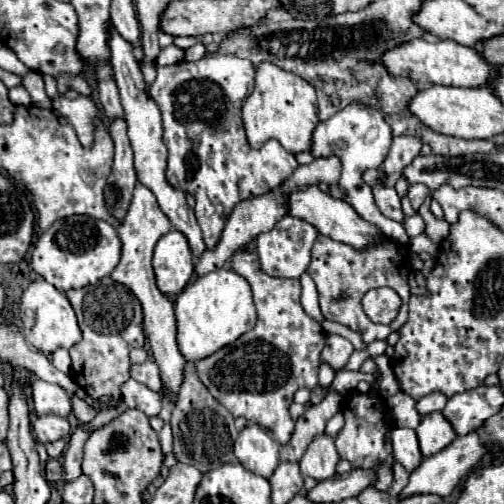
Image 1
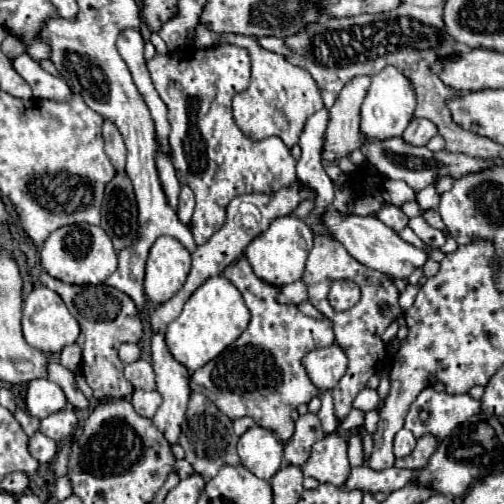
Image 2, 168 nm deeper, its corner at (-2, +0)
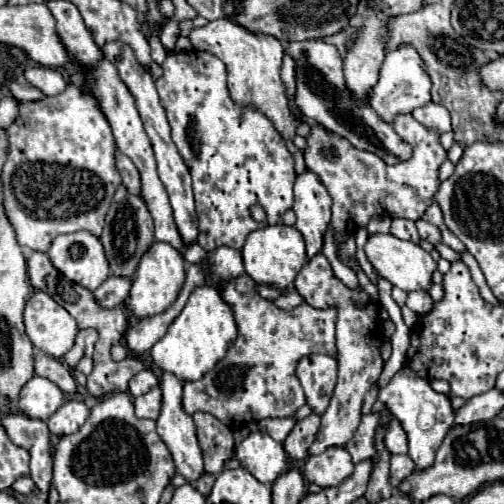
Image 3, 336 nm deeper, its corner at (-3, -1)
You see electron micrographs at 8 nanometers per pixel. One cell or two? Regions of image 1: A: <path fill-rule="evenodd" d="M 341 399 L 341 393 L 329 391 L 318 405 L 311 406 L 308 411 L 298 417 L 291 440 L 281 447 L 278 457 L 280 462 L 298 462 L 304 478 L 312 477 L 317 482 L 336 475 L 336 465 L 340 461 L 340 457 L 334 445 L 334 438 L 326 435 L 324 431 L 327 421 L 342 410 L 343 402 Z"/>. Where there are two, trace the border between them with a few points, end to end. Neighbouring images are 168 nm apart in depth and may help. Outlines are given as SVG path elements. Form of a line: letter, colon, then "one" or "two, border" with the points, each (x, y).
A: two, border (323, 432), (307, 445), (298, 462)

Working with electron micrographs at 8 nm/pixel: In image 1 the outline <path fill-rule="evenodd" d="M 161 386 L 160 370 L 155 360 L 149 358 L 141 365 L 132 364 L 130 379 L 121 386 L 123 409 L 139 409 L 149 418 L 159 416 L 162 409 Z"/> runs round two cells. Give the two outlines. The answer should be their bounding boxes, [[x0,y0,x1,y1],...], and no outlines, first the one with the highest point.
[[130,359,162,392],[121,378,162,418]]

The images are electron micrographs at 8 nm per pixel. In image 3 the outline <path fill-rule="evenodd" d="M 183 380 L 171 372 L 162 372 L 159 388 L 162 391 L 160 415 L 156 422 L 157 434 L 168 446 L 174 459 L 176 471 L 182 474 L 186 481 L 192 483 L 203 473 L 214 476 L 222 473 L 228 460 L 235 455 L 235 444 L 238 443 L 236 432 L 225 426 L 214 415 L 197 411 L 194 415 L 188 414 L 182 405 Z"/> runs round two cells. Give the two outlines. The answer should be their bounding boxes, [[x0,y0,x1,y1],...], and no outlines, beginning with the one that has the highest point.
[[156,372,205,483],[193,412,238,476]]

